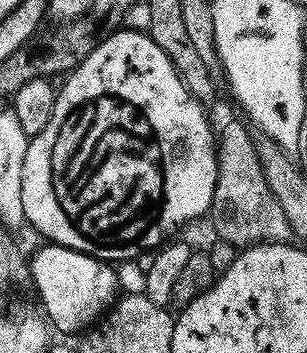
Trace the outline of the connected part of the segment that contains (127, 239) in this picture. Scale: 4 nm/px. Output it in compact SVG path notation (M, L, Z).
M113 30L108 33L83 58L79 67L64 77L65 85L56 89L54 109L51 110L50 121L42 132L32 137L27 146L27 158L23 158L23 210L26 221L34 224L46 237L46 241L70 248L76 252L85 252L97 260L120 262L141 258L148 248L157 250L172 237L176 228L197 220L208 213L217 181L217 146L215 128L209 125L209 116L205 113L206 105L196 100L183 86L175 66L171 66L171 58L155 46L155 42L145 30Z

